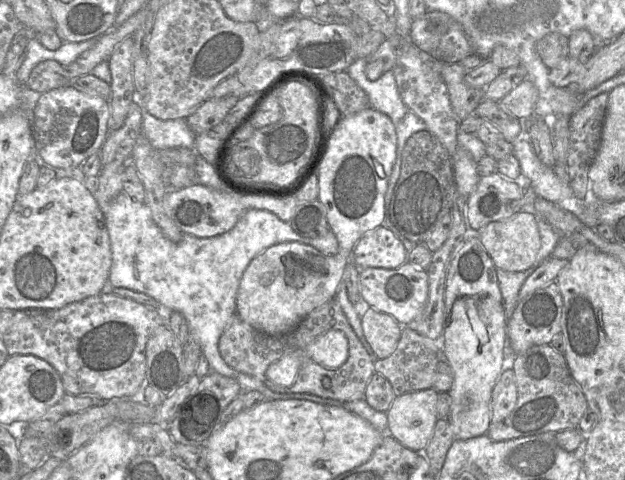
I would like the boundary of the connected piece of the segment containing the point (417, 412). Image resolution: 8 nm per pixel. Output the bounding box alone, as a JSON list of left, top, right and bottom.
[387,388,438,453]

